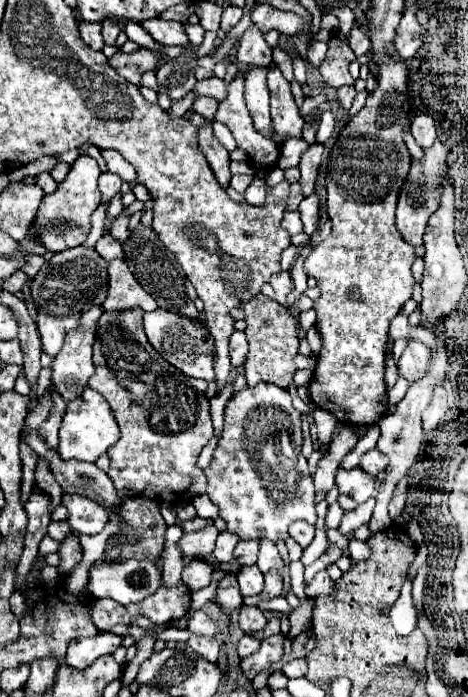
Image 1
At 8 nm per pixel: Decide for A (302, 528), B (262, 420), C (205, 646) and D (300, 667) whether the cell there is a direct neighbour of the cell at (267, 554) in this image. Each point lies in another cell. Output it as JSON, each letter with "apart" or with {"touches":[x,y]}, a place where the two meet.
{"A":"apart","B":{"touches":[268,539]},"C":"apart","D":"apart"}

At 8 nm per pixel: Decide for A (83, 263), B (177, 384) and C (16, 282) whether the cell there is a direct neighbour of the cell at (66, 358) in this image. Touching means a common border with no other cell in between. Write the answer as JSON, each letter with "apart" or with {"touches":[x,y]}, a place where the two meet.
{"A":{"touches":[75,327]},"B":{"touches":[92,347]},"C":"apart"}

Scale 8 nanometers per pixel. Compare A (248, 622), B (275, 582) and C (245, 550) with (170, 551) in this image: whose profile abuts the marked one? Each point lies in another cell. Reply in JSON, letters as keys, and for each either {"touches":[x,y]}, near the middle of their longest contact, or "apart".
{"A":"apart","B":"apart","C":"apart"}

